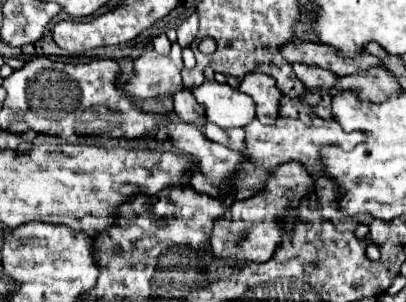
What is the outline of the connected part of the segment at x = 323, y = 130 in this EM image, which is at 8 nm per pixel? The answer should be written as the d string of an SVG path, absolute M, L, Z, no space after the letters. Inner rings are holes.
M283 97L283 99L287 101L281 101L281 113L277 123L263 125L261 121L253 121L245 127L245 143L247 143L245 155L257 167L275 167L287 161L299 161L309 169L311 175L313 171L321 173L323 165L319 163L319 149L323 149L325 145L337 145L345 151L351 151L355 145L359 145L367 137L363 131L345 133L337 121L325 121L317 117L313 113L313 107L307 103L307 99L303 101L291 101L289 97ZM303 111L309 115L309 123L303 123L301 119Z

